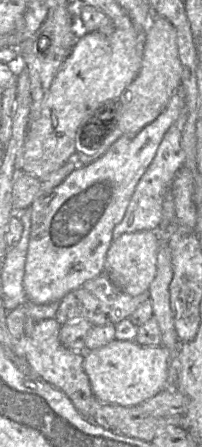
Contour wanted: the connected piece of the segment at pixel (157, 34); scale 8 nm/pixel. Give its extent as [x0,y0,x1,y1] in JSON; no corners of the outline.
[76,16,182,166]

